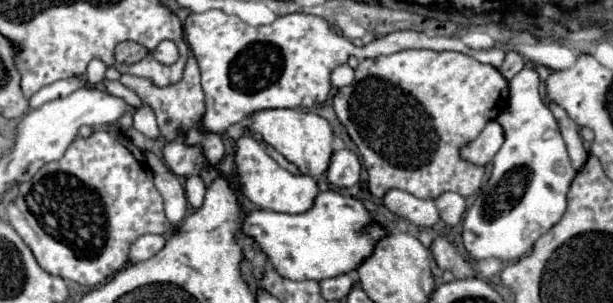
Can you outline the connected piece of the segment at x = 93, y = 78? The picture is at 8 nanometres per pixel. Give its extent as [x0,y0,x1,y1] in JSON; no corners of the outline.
[86,60,106,86]

